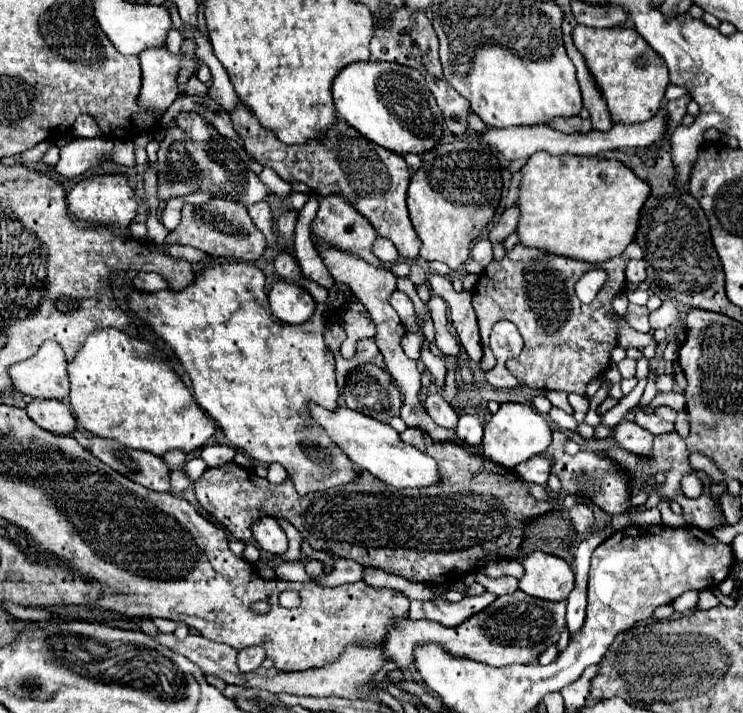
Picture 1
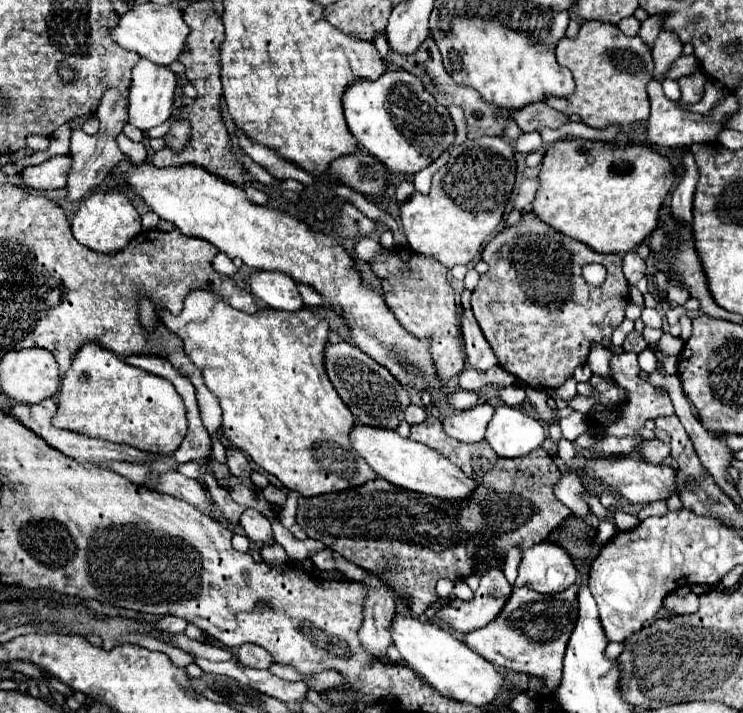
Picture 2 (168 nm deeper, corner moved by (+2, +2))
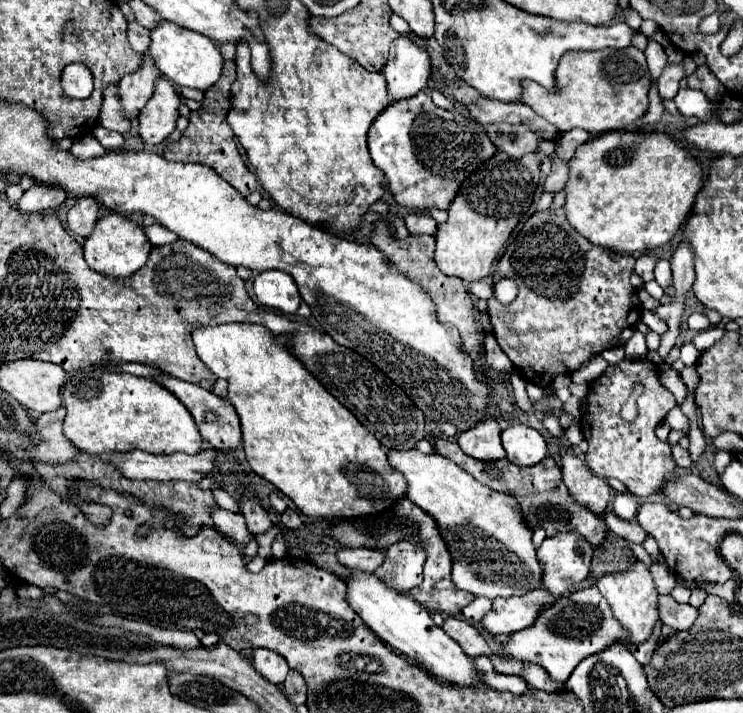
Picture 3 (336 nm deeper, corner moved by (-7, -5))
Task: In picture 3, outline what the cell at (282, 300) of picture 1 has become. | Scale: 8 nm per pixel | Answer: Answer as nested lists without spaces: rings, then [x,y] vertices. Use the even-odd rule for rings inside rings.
[[[280,270],[260,272],[254,278],[254,294],[262,306],[282,314],[296,314],[302,302],[292,276]]]

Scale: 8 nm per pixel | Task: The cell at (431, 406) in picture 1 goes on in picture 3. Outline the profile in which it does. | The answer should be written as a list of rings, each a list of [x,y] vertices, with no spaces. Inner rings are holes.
[[[488,418],[480,422],[476,428],[470,428],[470,432],[460,434],[458,446],[476,460],[486,462],[506,458],[506,452],[500,444],[500,426],[494,418]]]

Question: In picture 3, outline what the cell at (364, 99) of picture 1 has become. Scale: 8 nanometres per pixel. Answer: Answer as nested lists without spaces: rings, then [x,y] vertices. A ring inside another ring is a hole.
[[[426,90],[408,100],[392,102],[384,110],[370,128],[368,148],[376,168],[380,168],[388,178],[394,200],[412,212],[428,212],[430,208],[448,210],[466,176],[470,176],[482,162],[490,160],[496,154],[496,146],[492,144],[484,126],[480,126],[470,118],[464,118],[458,112],[448,112],[438,108]]]

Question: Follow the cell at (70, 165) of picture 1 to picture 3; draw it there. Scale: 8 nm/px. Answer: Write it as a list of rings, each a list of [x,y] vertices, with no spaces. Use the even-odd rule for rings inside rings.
[[[34,184],[28,188],[22,198],[18,200],[20,212],[46,212],[52,208],[58,208],[66,196],[60,192],[60,188],[44,188],[42,184]]]

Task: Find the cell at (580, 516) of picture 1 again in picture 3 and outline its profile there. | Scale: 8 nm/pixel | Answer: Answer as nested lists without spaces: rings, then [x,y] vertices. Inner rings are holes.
[[[568,444],[560,448],[560,458],[562,458],[562,464],[560,464],[562,478],[570,490],[570,496],[578,504],[602,516],[608,504],[612,502],[612,490],[608,482],[592,474],[590,468],[574,454],[574,450]]]

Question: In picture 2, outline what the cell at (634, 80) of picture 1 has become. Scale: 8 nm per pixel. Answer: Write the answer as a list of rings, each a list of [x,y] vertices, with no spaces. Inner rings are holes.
[[[585,21],[577,37],[563,37],[557,45],[557,61],[571,69],[577,83],[575,93],[567,99],[547,97],[553,109],[567,115],[581,115],[583,123],[595,129],[617,125],[621,129],[649,117],[647,85],[653,81],[651,47],[639,35],[627,37],[617,25],[603,21]]]

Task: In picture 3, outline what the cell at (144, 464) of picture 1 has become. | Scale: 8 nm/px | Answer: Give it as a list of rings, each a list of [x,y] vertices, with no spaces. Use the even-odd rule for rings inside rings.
[[[220,506],[218,508],[212,508],[212,518],[214,518],[214,524],[218,526],[218,530],[222,534],[226,534],[232,542],[236,544],[248,544],[252,540],[252,534],[248,532],[246,528],[246,522],[244,522],[244,516],[240,514],[232,514],[228,510],[222,510]]]

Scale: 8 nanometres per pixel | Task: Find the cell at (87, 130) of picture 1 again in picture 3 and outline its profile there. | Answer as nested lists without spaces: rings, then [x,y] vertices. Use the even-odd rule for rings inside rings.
[[[98,126],[94,130],[94,138],[108,150],[118,150],[124,146],[124,136],[118,134],[118,132],[112,132],[112,130],[106,130],[102,126]]]

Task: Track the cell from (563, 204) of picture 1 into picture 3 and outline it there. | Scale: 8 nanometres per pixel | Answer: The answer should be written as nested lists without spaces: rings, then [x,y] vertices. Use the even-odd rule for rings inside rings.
[[[606,132],[576,150],[570,164],[570,180],[566,184],[566,216],[568,222],[592,244],[616,252],[648,252],[664,246],[686,220],[694,206],[696,194],[704,186],[702,166],[692,158],[674,136],[658,132]]]

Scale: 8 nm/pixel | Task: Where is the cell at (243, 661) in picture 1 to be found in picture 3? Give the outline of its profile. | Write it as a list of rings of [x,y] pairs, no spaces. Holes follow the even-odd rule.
[[[256,648],[252,652],[252,662],[254,662],[254,668],[274,684],[282,684],[290,670],[284,656],[280,656],[278,652],[266,650],[266,648]]]

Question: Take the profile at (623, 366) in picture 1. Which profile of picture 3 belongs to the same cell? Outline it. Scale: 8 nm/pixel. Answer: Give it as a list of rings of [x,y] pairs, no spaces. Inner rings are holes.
[[[624,358],[618,364],[608,366],[604,374],[588,386],[586,410],[580,420],[582,434],[588,442],[586,464],[590,470],[600,478],[616,478],[624,482],[628,490],[640,498],[660,492],[666,478],[674,472],[676,462],[672,458],[670,446],[658,440],[654,430],[674,406],[676,400],[672,392],[660,384],[658,366],[652,360]],[[636,382],[644,386],[644,392],[638,396],[638,420],[634,424],[626,424],[620,418],[620,408],[630,398]]]

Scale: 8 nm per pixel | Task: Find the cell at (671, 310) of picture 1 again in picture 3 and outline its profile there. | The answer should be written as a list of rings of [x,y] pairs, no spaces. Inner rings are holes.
[[[644,310],[640,320],[642,320],[650,330],[654,330],[654,332],[658,332],[658,334],[664,334],[664,332],[668,330],[666,322],[664,322],[656,312],[652,312],[652,310]]]

